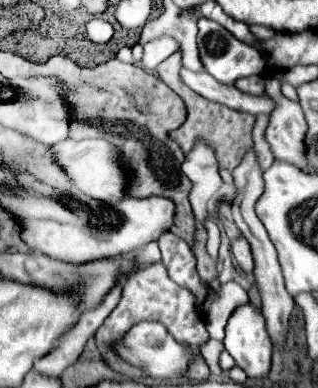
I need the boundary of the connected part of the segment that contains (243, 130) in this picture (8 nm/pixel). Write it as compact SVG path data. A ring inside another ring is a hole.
M173 53L171 57L167 57L163 63L159 63L159 67L155 69L159 79L171 87L187 105L187 121L175 131L175 141L179 143L179 147L183 149L185 155L189 155L189 151L195 147L195 143L199 139L203 139L213 151L215 151L215 157L217 157L217 165L219 169L229 169L233 171L243 155L253 147L253 125L255 125L255 117L253 115L247 115L247 113L239 113L239 111L233 111L225 105L219 105L219 103L211 103L207 99L203 99L201 95L195 95L189 87L183 87L181 79L179 79L179 69L181 69L181 53Z

